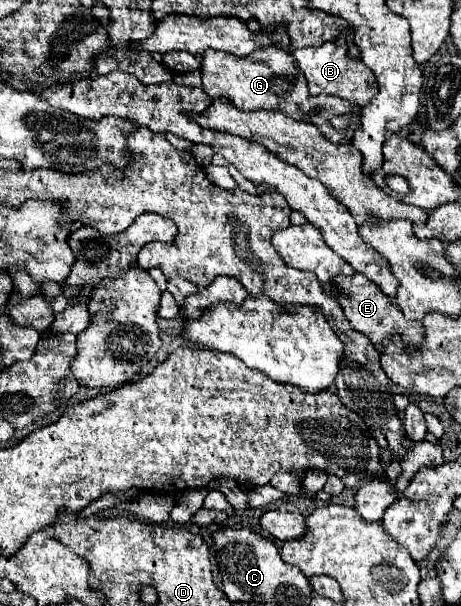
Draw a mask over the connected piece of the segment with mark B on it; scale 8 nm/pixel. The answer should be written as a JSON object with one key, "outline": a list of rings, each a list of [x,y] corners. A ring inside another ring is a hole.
{"outline":[[[338,41],[324,43],[320,47],[304,47],[294,51],[292,57],[308,81],[310,95],[334,95],[352,101],[358,107],[364,107],[374,97],[374,93],[378,93],[378,81],[374,81],[374,73],[370,73],[370,69],[366,69],[360,59],[348,59],[346,43],[342,43],[340,47]]]}

